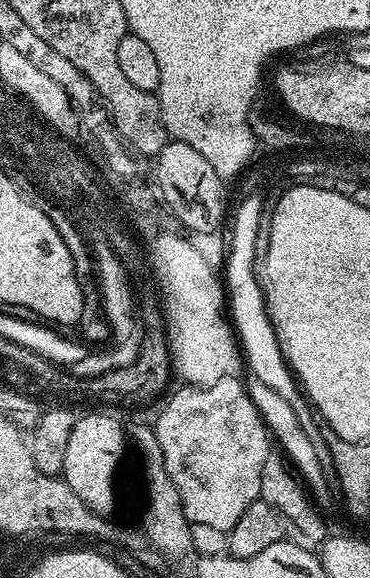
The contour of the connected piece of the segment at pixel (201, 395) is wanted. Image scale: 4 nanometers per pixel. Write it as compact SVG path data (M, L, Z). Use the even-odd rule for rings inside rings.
M229 375L218 379L218 383L213 385L180 387L180 390L161 407L160 414L157 415L156 421L154 420L154 428L158 443L162 443L162 459L166 471L170 475L174 487L178 487L178 495L182 495L182 511L186 511L186 519L192 525L203 523L222 531L224 534L228 534L234 527L234 523L238 523L238 519L242 519L242 511L246 511L246 507L250 507L250 503L254 503L259 498L262 467L266 465L266 459L270 456L270 449L268 449L268 441L270 445L269 431L264 425L264 420L260 417L260 412L257 411L250 399L245 382L243 380L239 381L236 375Z

